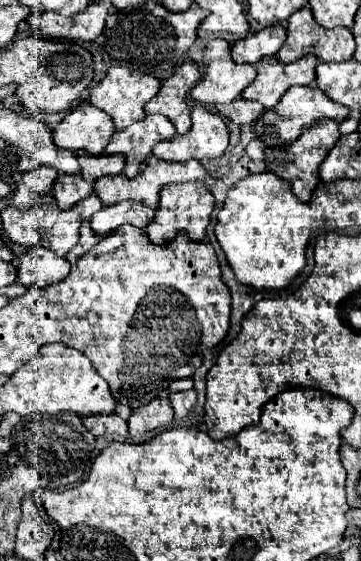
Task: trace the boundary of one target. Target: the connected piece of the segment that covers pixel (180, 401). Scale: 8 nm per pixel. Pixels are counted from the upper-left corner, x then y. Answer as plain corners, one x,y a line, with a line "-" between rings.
186,390
186,392
170,394
170,404
174,408
176,420
184,418
190,412
190,408
196,404
196,390

